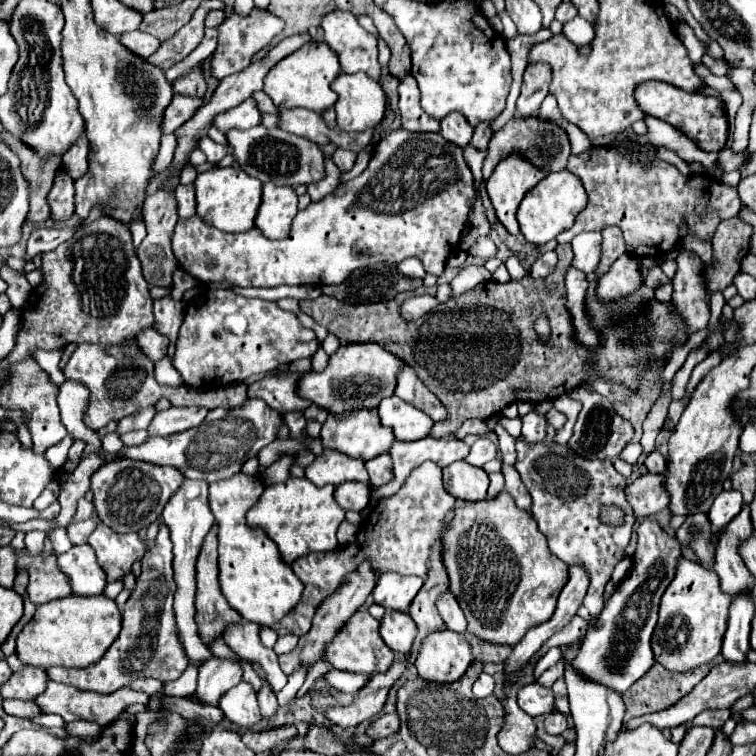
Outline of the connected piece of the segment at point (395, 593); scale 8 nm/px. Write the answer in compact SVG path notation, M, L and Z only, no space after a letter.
M393 571L381 573L377 577L377 585L373 589L373 597L377 605L395 611L407 611L413 597L419 593L423 585L421 577L405 577Z

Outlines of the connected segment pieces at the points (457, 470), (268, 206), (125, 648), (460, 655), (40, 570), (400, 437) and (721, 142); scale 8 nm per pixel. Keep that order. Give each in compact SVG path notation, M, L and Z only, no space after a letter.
M455 461L443 469L443 483L453 497L465 501L483 501L489 487L487 473L465 461Z
M265 183L255 225L263 231L263 235L283 239L289 233L291 221L298 211L298 196L293 187Z
M163 523L157 533L155 545L141 559L143 571L137 579L137 585L129 601L123 607L123 629L119 637L115 639L113 647L109 647L109 651L93 667L47 669L47 675L51 681L75 685L81 689L101 691L101 693L113 693L129 685L137 677L155 677L163 683L175 681L177 677L181 677L181 673L187 669L187 659L185 659L185 653L181 651L181 643L177 639L175 623L173 623L175 581L173 581L173 569L171 569L171 559L173 559L171 551L173 551L173 543L169 537L169 527Z
M439 631L425 637L415 667L423 681L453 683L471 665L471 647L463 635Z
M23 551L21 557L17 557L17 567L25 567L29 571L27 595L35 605L43 605L47 601L61 599L71 593L65 575L57 571L55 555L47 559L41 559L41 555L31 559L29 553Z
M397 395L387 397L377 407L381 423L391 427L397 441L419 441L429 437L435 421L421 409L405 403Z
M645 81L639 83L635 89L635 101L639 109L651 117L667 121L671 127L679 129L687 139L691 139L703 151L721 151L727 143L729 123L725 105L717 97L709 97L703 93L685 93L673 85L661 81Z

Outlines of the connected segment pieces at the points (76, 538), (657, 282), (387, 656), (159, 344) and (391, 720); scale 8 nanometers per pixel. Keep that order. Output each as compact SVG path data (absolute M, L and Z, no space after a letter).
M87 519L87 521L81 521L81 523L71 523L67 527L67 533L69 533L69 539L73 545L83 545L87 543L89 535L95 531L97 523L93 519Z
M653 267L653 269L649 269L649 271L647 271L645 285L647 285L647 287L651 287L653 291L655 291L655 289L659 289L661 285L665 285L665 283L671 283L671 279L661 271L661 267Z
M355 611L353 617L325 645L325 653L323 653L321 659L327 661L331 667L335 667L339 671L373 675L373 673L389 671L389 667L391 667L391 663L395 659L395 653L389 651L389 647L379 637L379 621L373 619L367 611Z
M149 327L149 331L141 331L141 335L137 337L137 345L141 345L143 353L153 361L161 361L167 355L167 347L169 343L165 343L163 335L157 335L157 331L153 331L153 327Z
M397 713L381 715L381 717L375 719L373 725L367 729L367 735L373 737L373 739L383 739L383 737L389 737L389 735L397 733L399 727L401 727L401 721L399 721Z

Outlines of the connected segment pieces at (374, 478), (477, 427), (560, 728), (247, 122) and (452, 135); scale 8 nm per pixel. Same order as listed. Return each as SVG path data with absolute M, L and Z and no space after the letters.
M383 453L375 459L365 461L367 473L369 473L369 483L371 487L381 487L393 479L393 465L391 465L391 455Z
M468 419L463 423L459 431L455 431L455 437L457 439L463 439L465 435L486 435L487 427L485 427L485 421L481 419Z
M551 711L547 717L545 717L545 731L551 733L551 735L561 735L569 729L569 723L567 723L567 717L559 711Z
M247 99L245 103L219 113L213 119L213 125L221 133L227 133L229 129L251 129L251 127L261 125L261 111L259 111L255 99Z
M451 113L441 121L441 131L439 133L449 143L455 143L459 147L467 147L469 139L473 135L473 127L467 123L467 119L461 113Z

